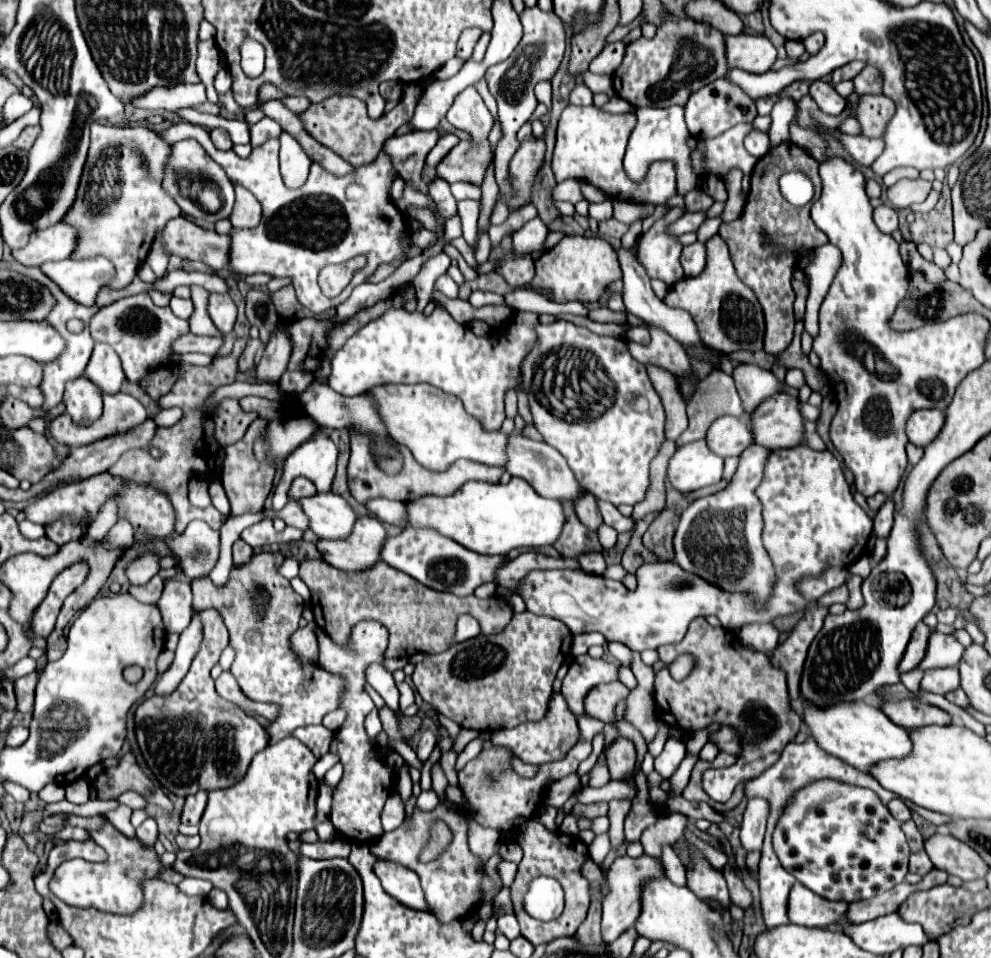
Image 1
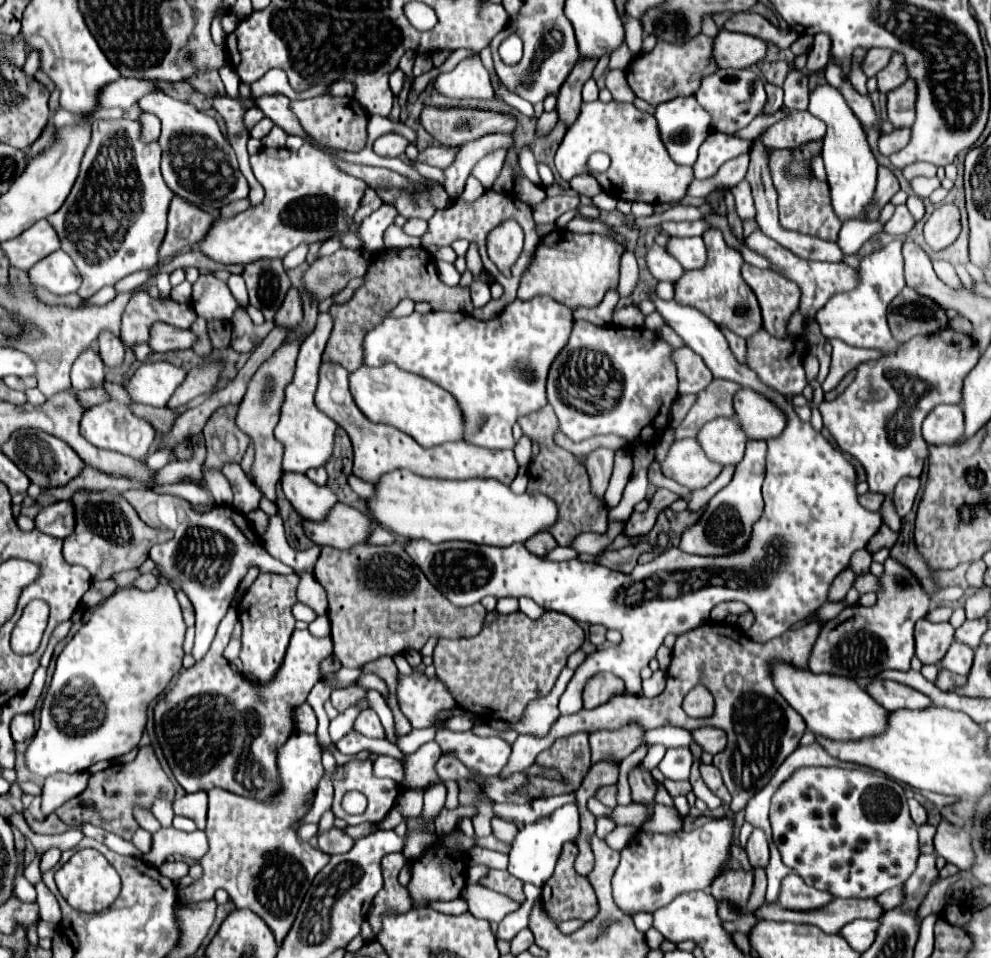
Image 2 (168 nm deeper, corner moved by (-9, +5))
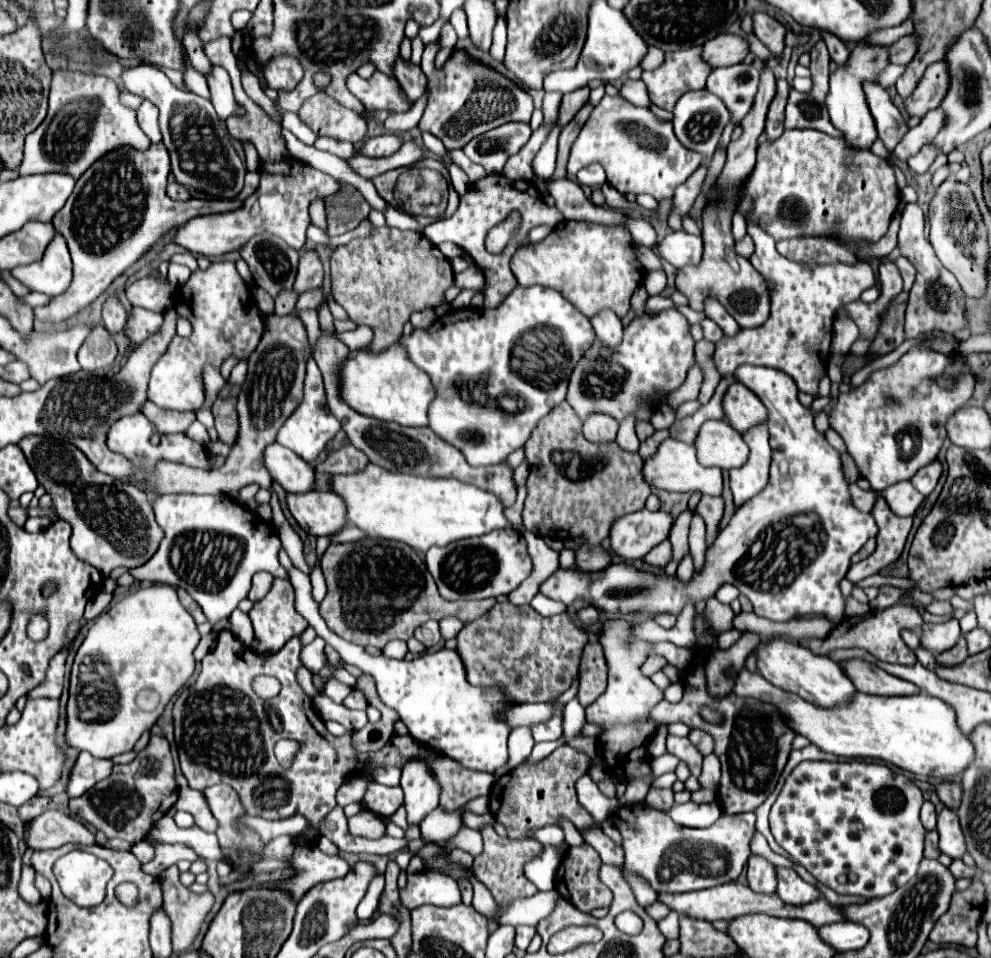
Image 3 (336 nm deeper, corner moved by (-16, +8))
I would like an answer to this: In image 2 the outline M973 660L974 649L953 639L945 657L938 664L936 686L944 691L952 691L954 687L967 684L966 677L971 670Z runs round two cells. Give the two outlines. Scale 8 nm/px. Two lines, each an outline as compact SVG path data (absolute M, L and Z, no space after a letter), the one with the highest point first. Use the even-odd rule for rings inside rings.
M953 639L953 643L949 645L945 657L938 666L946 668L946 671L967 677L973 665L973 660L974 649Z
M939 667L939 674L937 674L937 680L935 684L938 688L944 691L952 691L954 687L967 684L966 677L958 675L951 671L946 671L946 668Z

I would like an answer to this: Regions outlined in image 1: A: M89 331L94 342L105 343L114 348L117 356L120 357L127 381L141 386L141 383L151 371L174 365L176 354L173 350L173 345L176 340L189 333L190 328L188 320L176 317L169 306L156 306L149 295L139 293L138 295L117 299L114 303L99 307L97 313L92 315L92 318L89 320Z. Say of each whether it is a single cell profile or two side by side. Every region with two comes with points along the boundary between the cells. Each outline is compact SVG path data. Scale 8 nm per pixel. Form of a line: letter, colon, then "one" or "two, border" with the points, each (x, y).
A: one

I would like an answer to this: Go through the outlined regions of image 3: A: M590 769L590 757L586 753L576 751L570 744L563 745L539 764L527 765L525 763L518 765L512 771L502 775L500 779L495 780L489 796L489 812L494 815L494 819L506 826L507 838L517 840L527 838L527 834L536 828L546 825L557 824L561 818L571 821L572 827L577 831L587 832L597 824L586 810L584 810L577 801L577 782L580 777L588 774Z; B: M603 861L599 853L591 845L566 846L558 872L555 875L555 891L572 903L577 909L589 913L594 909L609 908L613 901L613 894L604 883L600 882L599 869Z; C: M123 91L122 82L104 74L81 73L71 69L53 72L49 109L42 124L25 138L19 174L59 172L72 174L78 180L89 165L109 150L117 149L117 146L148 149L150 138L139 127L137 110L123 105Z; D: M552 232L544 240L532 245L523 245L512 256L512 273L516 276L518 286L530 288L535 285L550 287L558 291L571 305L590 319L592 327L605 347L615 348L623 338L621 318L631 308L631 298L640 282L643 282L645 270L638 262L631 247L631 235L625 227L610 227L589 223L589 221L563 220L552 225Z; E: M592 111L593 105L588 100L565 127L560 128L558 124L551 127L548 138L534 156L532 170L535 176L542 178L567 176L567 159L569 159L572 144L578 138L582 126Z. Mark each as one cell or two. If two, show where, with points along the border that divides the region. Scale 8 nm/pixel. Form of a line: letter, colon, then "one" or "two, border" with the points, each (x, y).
A: one
B: one
C: one
D: two, border (621, 317), (610, 308), (605, 307), (590, 319)
E: two, border (561, 128), (558, 134), (553, 176)

